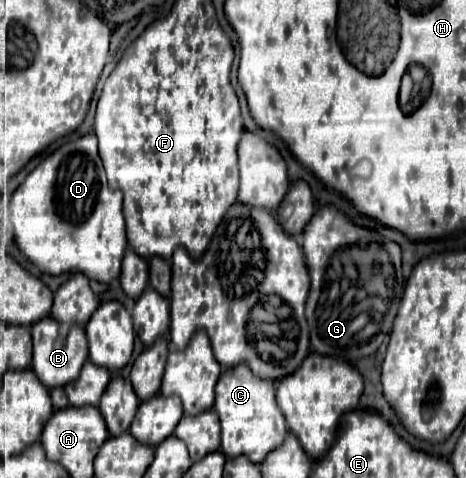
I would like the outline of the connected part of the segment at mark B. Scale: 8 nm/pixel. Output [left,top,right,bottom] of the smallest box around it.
[31,316,87,388]

